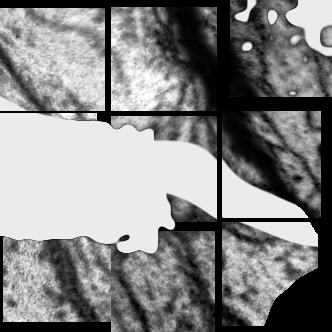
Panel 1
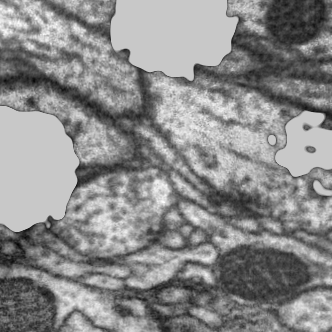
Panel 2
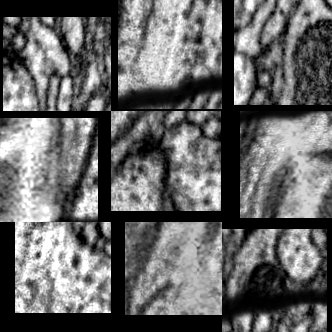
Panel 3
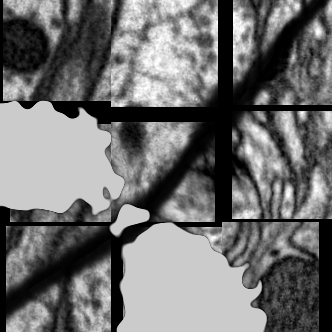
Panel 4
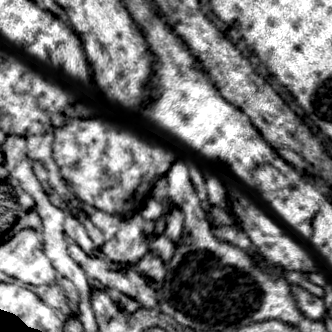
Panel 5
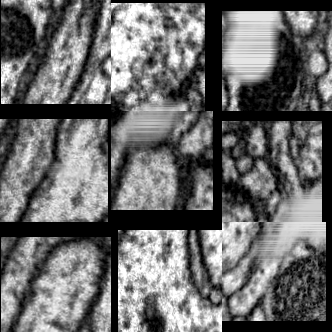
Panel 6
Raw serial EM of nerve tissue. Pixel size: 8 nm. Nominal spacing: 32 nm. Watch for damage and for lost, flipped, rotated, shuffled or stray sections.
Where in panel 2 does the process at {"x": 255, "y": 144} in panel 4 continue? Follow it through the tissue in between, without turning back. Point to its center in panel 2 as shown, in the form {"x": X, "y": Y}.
{"x": 153, "y": 267}

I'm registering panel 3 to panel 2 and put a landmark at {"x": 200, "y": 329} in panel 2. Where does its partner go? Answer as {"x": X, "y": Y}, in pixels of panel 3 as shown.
{"x": 319, "y": 331}

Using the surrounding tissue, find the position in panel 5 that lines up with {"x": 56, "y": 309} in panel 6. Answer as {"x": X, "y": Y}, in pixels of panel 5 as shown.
{"x": 92, "y": 12}

